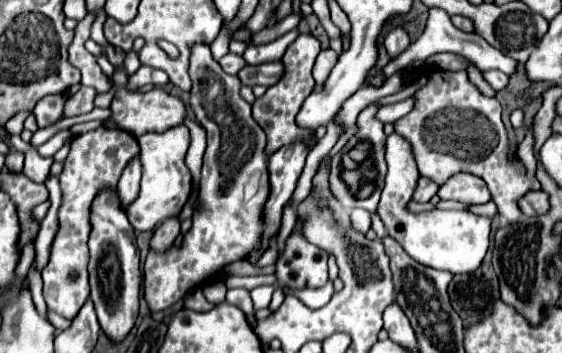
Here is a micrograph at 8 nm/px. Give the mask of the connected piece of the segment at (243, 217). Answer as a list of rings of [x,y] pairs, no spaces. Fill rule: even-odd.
[[[197,44],[191,54],[191,66],[189,74],[193,80],[191,88],[191,108],[197,118],[197,122],[205,128],[207,132],[207,150],[203,156],[203,168],[201,168],[201,182],[199,182],[199,202],[193,210],[193,228],[185,234],[181,246],[171,246],[169,250],[163,252],[153,252],[149,250],[145,264],[143,264],[143,298],[147,302],[147,308],[151,312],[161,312],[177,304],[179,300],[185,298],[185,294],[191,288],[197,288],[205,284],[207,280],[217,278],[225,266],[231,262],[247,258],[251,252],[261,250],[263,242],[267,242],[267,248],[273,248],[277,244],[277,234],[265,236],[265,202],[269,200],[271,194],[271,184],[269,184],[269,154],[265,150],[267,138],[263,128],[255,122],[251,116],[251,106],[241,98],[239,88],[241,82],[237,76],[229,76],[223,72],[219,62],[211,58],[209,46]],[[247,186],[255,188],[251,198],[247,198]]]

